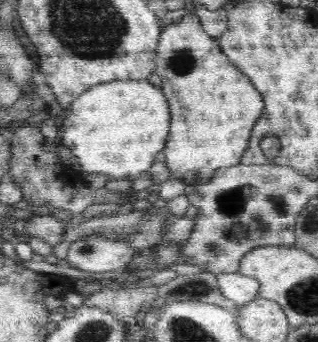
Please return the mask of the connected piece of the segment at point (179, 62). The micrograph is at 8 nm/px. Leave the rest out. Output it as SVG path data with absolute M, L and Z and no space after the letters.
M184 16L178 24L172 23L172 26L161 30L155 61L155 73L162 79L161 89L169 101L172 116L169 136L162 151L170 178L178 178L190 185L204 184L212 178L214 171L240 163L244 150L248 148L252 126L256 125L265 110L265 103L262 104L264 97L258 88L252 86L249 76L229 60L217 38L205 31L197 16Z

